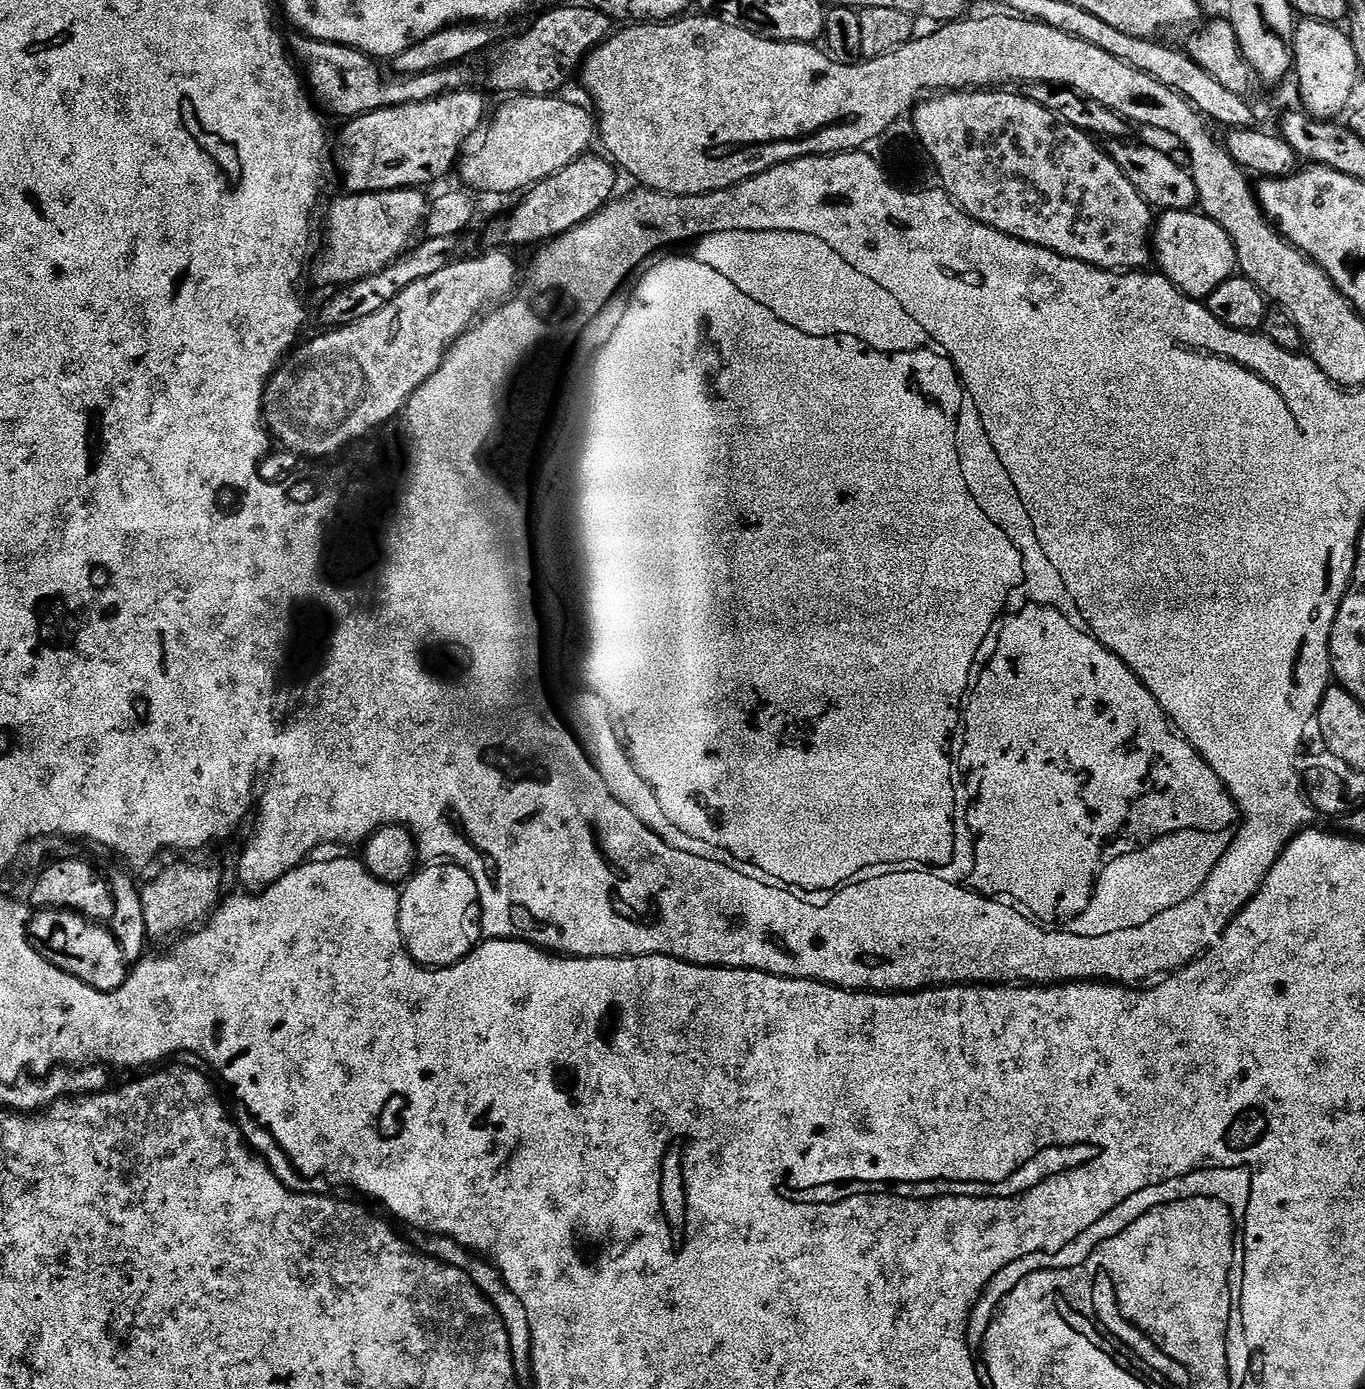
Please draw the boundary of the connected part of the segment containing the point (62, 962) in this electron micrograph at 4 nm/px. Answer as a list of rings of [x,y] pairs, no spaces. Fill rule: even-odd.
[[[63,907],[35,911],[29,919],[29,937],[56,968],[68,972],[99,992],[113,992],[127,976],[126,961],[117,938],[103,923],[89,921],[84,915]]]

